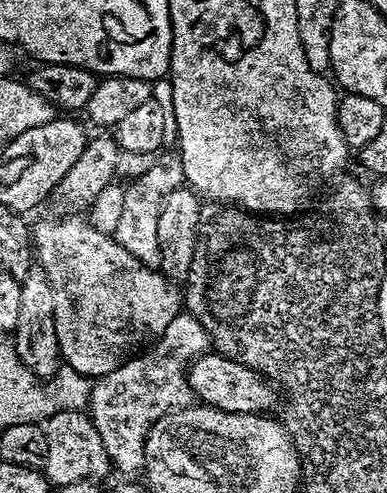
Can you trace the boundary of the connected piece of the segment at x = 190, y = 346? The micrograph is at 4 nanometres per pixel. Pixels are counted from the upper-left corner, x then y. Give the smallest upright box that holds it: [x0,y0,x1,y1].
[89,310,212,472]

